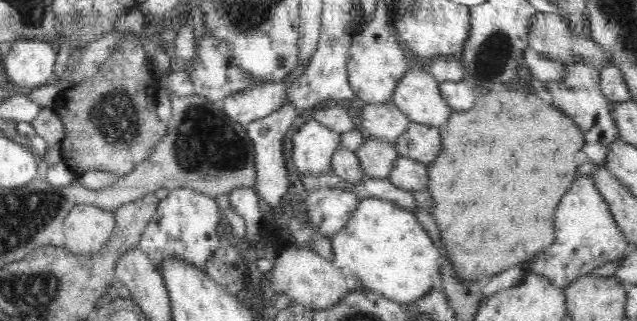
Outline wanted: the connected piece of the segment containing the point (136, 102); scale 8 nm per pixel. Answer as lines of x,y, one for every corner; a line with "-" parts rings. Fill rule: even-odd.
125,31
121,43
115,45
113,53
105,59
102,68
95,75
57,93
51,108
64,126
64,139
59,144
62,162
75,175
80,176
91,170
100,170
119,177
127,175
137,165
144,163
155,152
160,140
168,135
168,123
164,123
156,112
158,91
164,83
159,82
154,75
149,56
150,53
145,52
141,39
133,32

